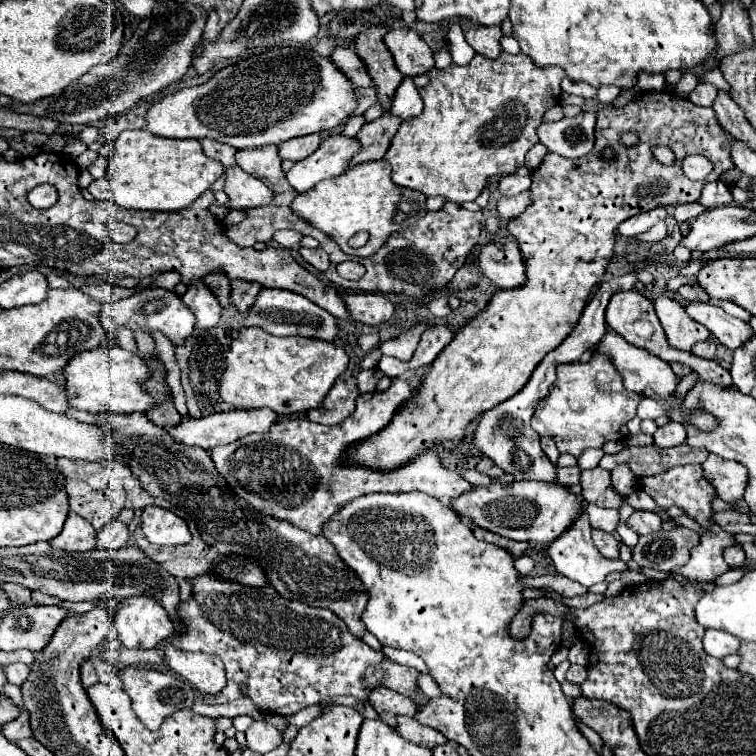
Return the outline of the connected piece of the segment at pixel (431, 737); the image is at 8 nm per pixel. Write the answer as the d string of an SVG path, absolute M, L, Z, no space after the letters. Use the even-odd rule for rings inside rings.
M397 717L397 721L399 721L397 733L399 733L403 739L407 739L407 741L411 741L411 743L415 743L415 745L423 745L423 747L433 749L433 747L437 747L437 745L441 745L441 743L447 743L447 739L445 739L439 731L421 725L421 723L419 723L417 719L413 719L413 717Z

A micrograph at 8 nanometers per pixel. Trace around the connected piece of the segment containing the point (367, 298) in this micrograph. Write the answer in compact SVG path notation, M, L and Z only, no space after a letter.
M343 293L343 301L351 317L365 325L379 325L393 315L393 303L385 295L375 293Z

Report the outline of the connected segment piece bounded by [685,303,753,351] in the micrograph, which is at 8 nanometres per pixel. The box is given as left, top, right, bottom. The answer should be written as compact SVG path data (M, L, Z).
M687 303L685 309L695 321L705 325L721 345L731 351L753 339L753 329L745 321L727 315L723 309L711 303Z

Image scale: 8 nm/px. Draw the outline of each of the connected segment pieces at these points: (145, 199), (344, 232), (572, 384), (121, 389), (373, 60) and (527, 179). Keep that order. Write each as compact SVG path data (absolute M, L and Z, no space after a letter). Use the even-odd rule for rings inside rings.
M123 131L115 143L115 151L108 158L107 180L111 185L115 203L125 209L147 209L147 211L177 211L191 205L201 197L219 177L223 165L205 157L199 141L195 139L161 139L149 131Z
M371 161L365 165L357 165L347 169L341 177L335 177L333 181L321 181L321 185L315 185L313 189L299 193L293 199L291 211L307 221L311 227L323 231L327 237L331 237L345 255L351 257L371 257L385 241L411 225L415 225L425 213L425 195L413 193L411 189L401 189L393 185L391 181L391 169L389 165L381 161ZM367 231L371 237L365 247L351 249L349 239L359 233Z
M595 353L589 363L569 363L557 369L557 381L549 395L539 403L531 427L539 435L553 437L559 453L569 453L579 459L587 447L603 447L607 441L623 441L629 435L627 421L635 417L641 399L639 393L629 393L629 389L623 387L613 361Z
M105 345L93 351L75 355L65 367L65 391L69 407L89 413L135 413L149 411L153 399L139 385L149 375L147 365L135 353L121 349L119 345Z
M369 25L355 39L355 51L365 61L369 75L373 77L377 85L379 101L385 107L385 111L389 111L393 93L399 87L399 83L403 81L403 75L395 67L395 61L387 45L383 43L383 37L387 31L389 31L389 25Z
M521 165L517 169L517 173L511 173L511 175L505 175L499 179L499 193L503 197L515 197L521 191L527 191L529 185L531 185L531 171L529 171L529 167Z

